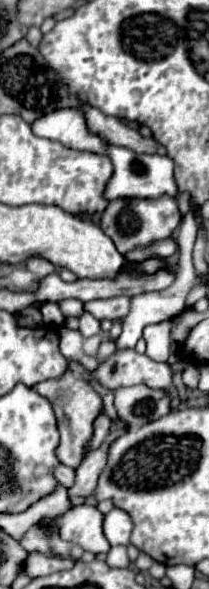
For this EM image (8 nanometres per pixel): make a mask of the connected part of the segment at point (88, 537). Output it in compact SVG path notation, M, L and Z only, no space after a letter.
M79 505L69 509L59 525L59 537L83 547L91 553L107 553L109 543L101 529L103 515L89 505Z

